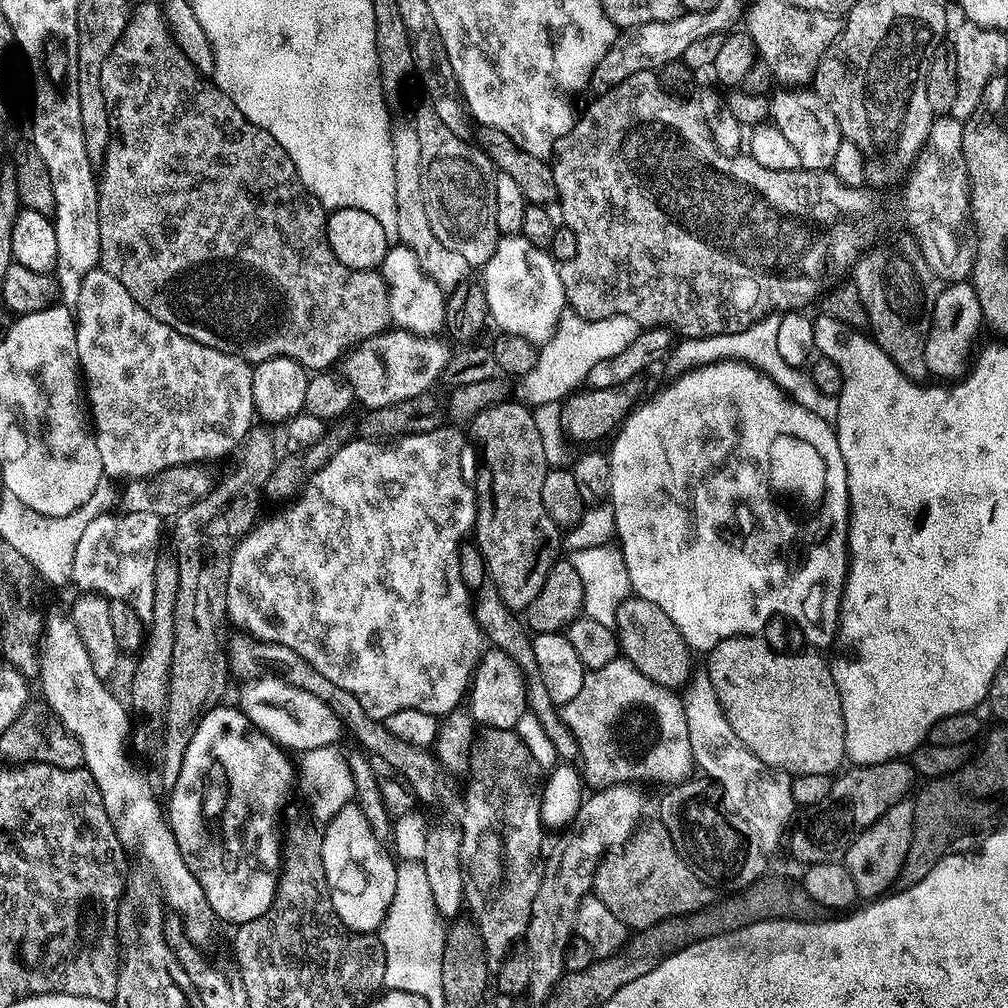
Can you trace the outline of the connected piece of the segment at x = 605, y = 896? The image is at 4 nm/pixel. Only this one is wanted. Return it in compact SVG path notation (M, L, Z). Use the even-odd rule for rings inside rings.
M662 826L655 827L633 831L619 850L605 855L592 879L592 892L630 930L649 928L671 916L697 912L714 900L713 889L703 884L682 854L678 854L668 831Z

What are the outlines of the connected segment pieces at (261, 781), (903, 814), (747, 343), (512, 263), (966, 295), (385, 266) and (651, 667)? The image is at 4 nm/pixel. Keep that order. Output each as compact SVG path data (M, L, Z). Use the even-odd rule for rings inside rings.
M217 706L200 719L194 730L194 738L190 738L190 746L186 746L186 758L182 758L182 770L177 774L174 783L171 785L172 797L166 800L166 815L168 825L172 827L174 838L178 842L178 850L182 850L182 858L186 858L186 866L190 866L190 874L198 878L202 890L206 894L206 900L210 902L213 917L217 921L229 920L232 926L246 926L254 918L266 914L274 902L276 883L280 881L280 865L282 863L282 840L276 836L276 815L284 808L288 800L288 791L292 788L292 776L294 780L294 764L288 761L289 753L285 751L276 741L268 737L246 718L246 714L240 711L239 707L224 708Z
M908 798L890 806L869 828L863 828L843 853L842 863L850 870L850 878L854 878L854 886L861 897L878 898L891 883L899 881L912 841L912 806L913 801Z
M775 315L766 316L757 324L751 324L745 332L734 332L731 336L719 337L718 344L721 357L739 360L760 369L788 395L790 400L810 410L810 414L818 414L818 418L829 422L834 422L838 418L837 397L828 396L814 384L811 375L803 367L791 365L790 362L786 362L786 358L782 358L782 354L778 354L778 319Z
M501 236L482 272L491 323L496 323L500 332L518 334L518 338L526 338L526 342L537 346L550 342L560 316L566 311L562 278L551 251L534 246L525 236Z
M952 282L949 283L947 286L941 287L938 298L934 302L934 310L932 311L932 313L930 313L930 323L927 325L926 335L924 338L924 353L926 354L926 366L928 367L929 373L931 373L933 377L945 376L945 378L948 379L945 381L948 382L952 382L955 381L957 378L963 377L965 373L969 371L970 361L973 359L974 356L974 348L972 352L972 339L974 339L975 336L979 334L980 328L982 329L982 306L978 306L978 294L974 294L971 283Z
M399 242L391 245L386 258L380 263L378 271L383 276L384 284L388 288L388 315L391 323L397 329L413 332L415 336L436 336L440 334L440 331L442 333L445 331L446 294L420 269L418 258L414 258L414 250L410 250L407 246Z
M632 594L620 602L615 612L614 631L623 659L629 660L640 673L664 688L678 688L688 676L690 649L682 634L658 606Z

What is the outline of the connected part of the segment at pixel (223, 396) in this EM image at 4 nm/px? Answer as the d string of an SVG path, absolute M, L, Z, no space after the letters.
M97 267L82 278L82 286L78 294L78 302L74 305L76 322L76 345L83 383L86 385L86 403L90 409L90 420L94 425L98 454L102 458L104 474L113 476L117 481L124 482L129 478L147 477L158 474L168 467L178 467L180 464L195 464L204 462L206 458L224 456L227 452L235 453L244 443L245 436L254 427L254 409L252 407L252 370L253 365L240 356L231 356L222 350L214 350L210 346L202 346L166 326L166 322L158 322L158 318L150 315L145 308L138 306L134 298L130 298L130 290L118 282L103 268Z

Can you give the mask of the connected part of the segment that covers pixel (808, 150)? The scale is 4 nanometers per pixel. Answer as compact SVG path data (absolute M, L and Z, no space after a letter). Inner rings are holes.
M815 90L776 91L780 92L771 93L770 96L770 120L778 130L782 130L782 135L790 141L791 148L798 153L800 167L807 168L809 172L831 169L842 137L830 106Z

